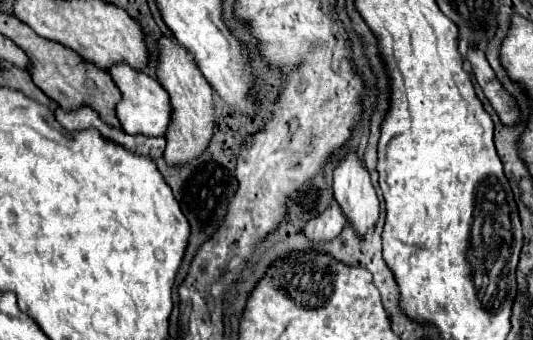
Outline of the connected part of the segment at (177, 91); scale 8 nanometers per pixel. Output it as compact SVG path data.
M163 37L159 41L159 69L157 79L167 89L171 97L171 107L175 109L175 117L171 119L171 129L167 131L167 149L165 161L169 167L191 163L195 157L203 155L213 139L215 129L215 105L213 105L213 89L197 69L197 65L189 59L187 49L179 43Z

